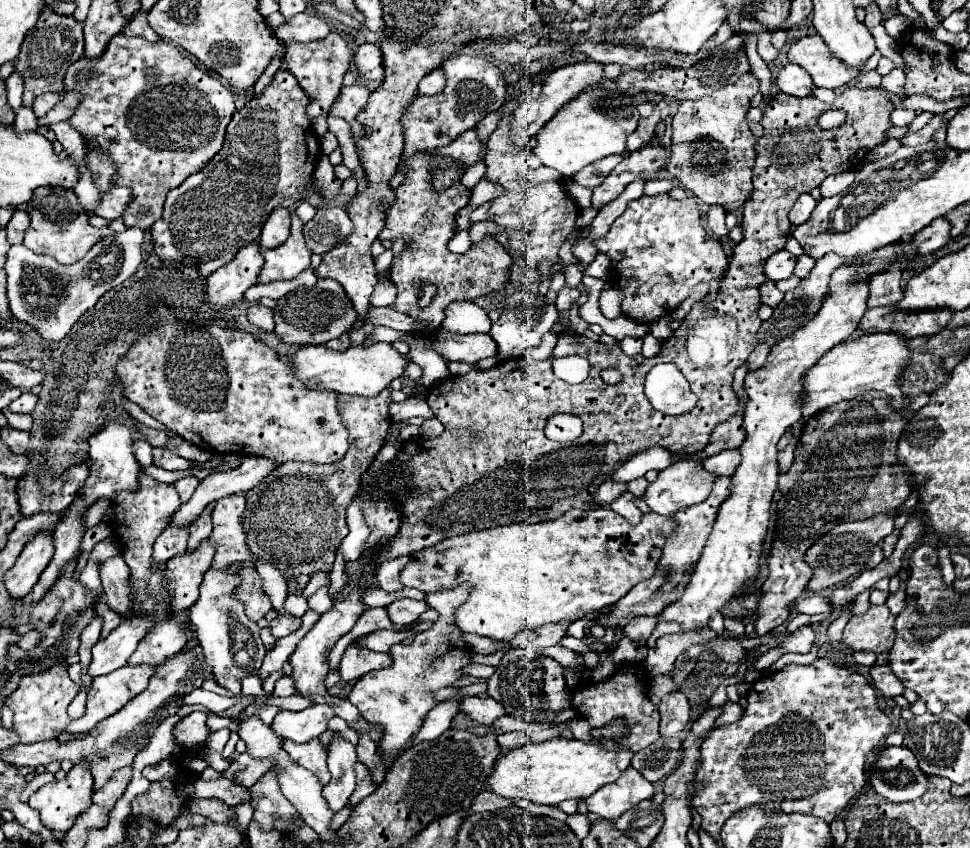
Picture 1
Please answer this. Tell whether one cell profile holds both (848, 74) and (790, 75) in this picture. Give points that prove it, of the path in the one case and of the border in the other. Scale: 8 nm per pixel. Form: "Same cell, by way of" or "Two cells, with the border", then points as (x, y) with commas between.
Two cells, with the border (796, 65), (803, 67), (812, 76), (812, 79), (814, 80), (814, 83), (816, 84), (817, 88)

